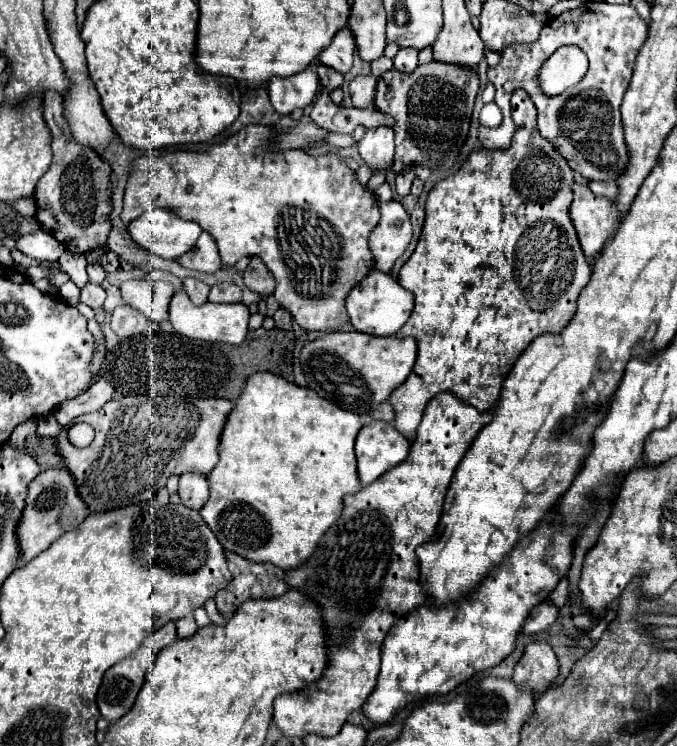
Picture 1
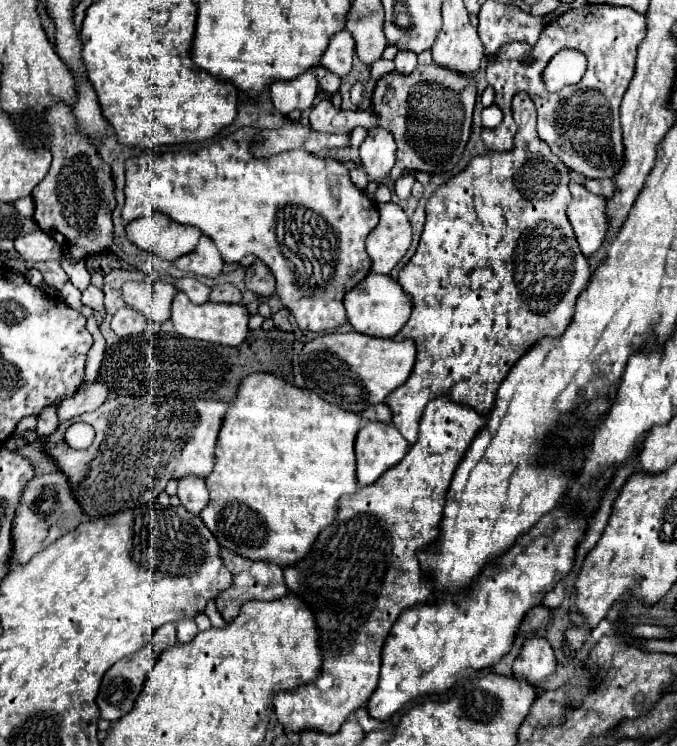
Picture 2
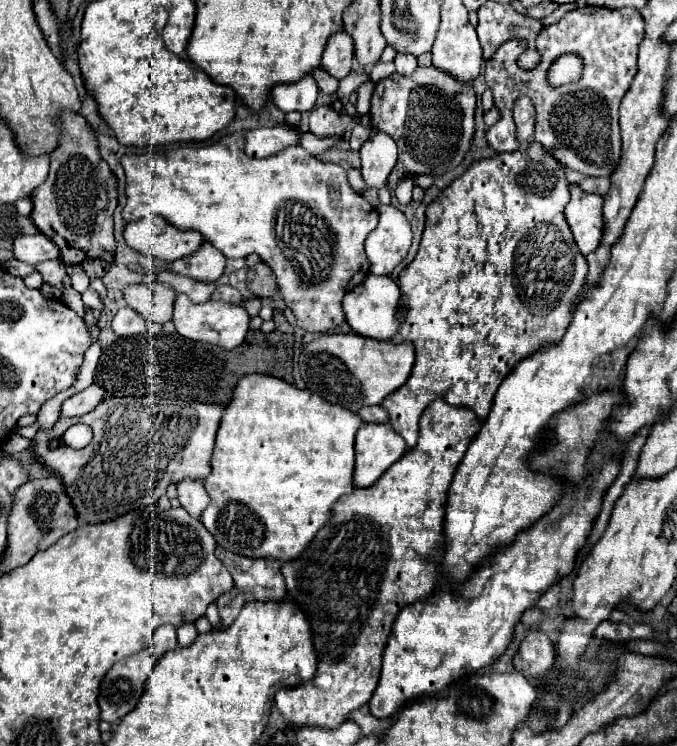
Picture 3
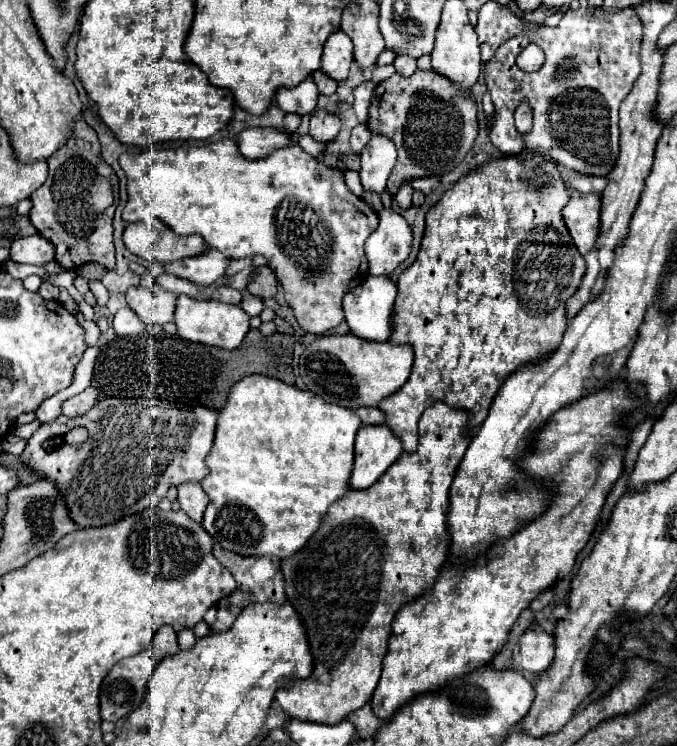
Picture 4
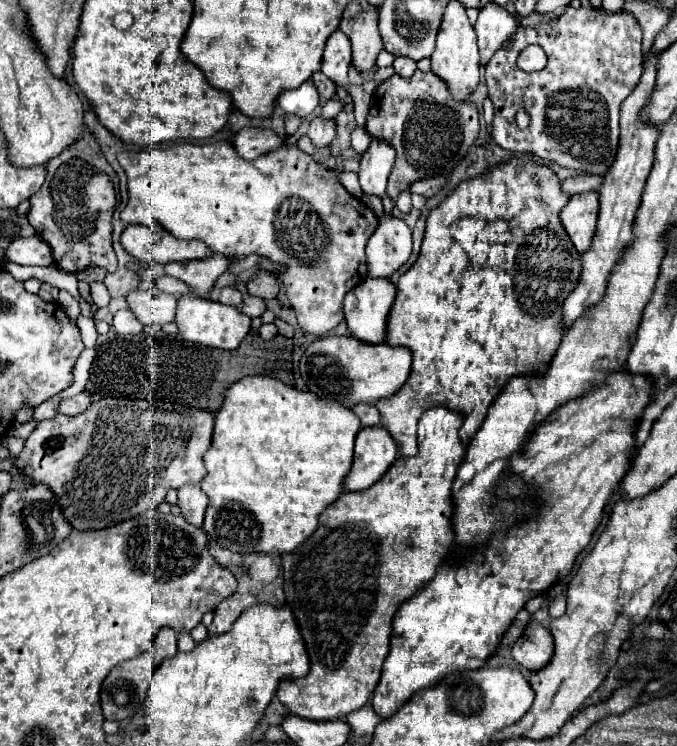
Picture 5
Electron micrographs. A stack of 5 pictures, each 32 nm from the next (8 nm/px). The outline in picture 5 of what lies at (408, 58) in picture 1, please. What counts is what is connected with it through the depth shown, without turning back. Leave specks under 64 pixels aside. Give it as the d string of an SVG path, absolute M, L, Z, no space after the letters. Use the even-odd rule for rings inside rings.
M396 58L392 66L394 66L396 74L402 76L402 78L410 78L416 72L416 62L408 60L408 58Z

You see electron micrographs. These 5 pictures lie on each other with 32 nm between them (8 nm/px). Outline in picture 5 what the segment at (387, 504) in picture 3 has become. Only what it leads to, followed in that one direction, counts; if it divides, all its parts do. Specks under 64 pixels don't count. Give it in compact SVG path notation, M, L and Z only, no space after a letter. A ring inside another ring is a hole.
M436 406L430 408L418 422L418 454L412 458L398 458L394 462L394 466L370 488L360 490L360 492L342 492L338 496L338 500L334 504L330 504L318 518L318 528L316 532L304 540L304 544L300 544L294 552L288 552L282 556L282 566L284 566L284 594L286 594L286 604L292 610L300 634L306 642L306 650L308 650L308 658L310 658L310 672L304 678L296 678L292 682L282 682L278 688L278 698L280 702L286 706L286 710L290 714L298 714L302 718L308 720L338 720L344 718L348 712L362 708L370 698L372 692L380 680L380 672L382 672L382 662L388 656L388 648L390 648L390 636L392 636L392 618L394 612L398 610L398 606L408 600L410 596L416 594L416 590L434 578L436 568L440 566L440 562L446 558L448 550L452 550L454 546L454 524L452 524L452 514L454 514L454 504L452 504L452 482L456 478L456 472L464 460L464 452L466 446L462 444L462 440L458 440L458 430L462 424L462 416L444 408L444 406Z

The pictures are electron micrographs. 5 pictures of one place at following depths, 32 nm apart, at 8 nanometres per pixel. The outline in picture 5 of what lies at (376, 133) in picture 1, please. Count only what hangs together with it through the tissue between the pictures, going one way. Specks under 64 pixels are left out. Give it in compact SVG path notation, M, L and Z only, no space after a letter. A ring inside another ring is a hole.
M372 140L370 148L362 154L360 172L358 172L364 194L380 196L380 198L386 194L386 182L392 172L394 158L396 152L392 152L388 144L380 144L378 140Z

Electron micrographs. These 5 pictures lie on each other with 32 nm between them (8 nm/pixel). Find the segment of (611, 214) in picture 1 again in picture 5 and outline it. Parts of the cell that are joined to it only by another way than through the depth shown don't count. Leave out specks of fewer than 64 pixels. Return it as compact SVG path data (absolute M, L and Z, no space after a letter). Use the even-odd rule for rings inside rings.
M598 192L576 194L560 212L560 222L578 252L586 252L592 242L598 216Z

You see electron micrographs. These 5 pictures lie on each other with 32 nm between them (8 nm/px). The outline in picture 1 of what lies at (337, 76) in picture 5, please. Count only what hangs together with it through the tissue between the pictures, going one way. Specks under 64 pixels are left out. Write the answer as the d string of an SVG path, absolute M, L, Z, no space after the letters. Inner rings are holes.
M342 28L330 42L330 46L320 52L320 64L338 70L340 74L346 74L352 68L352 58L354 58L354 36L348 32L348 28Z

